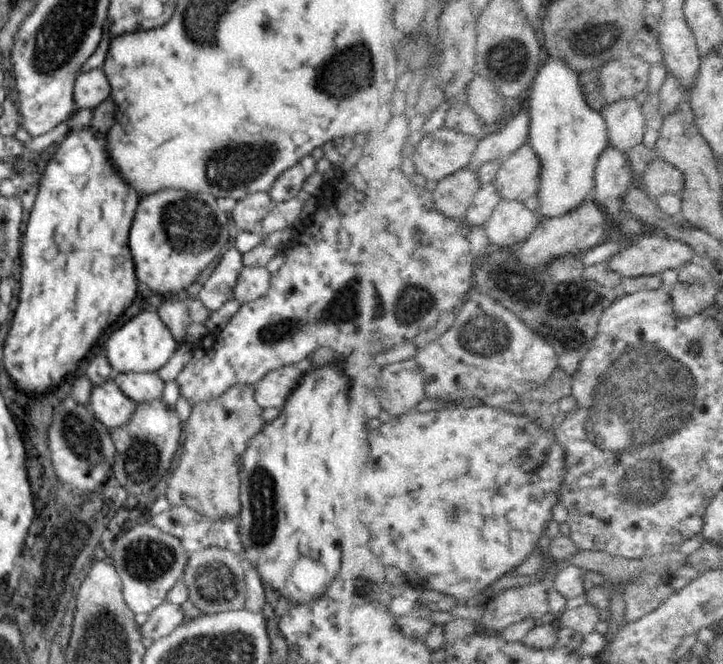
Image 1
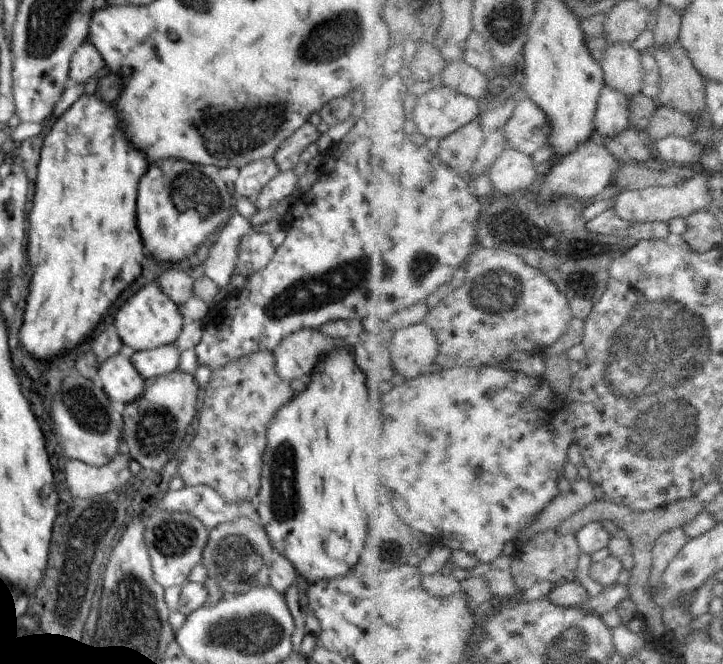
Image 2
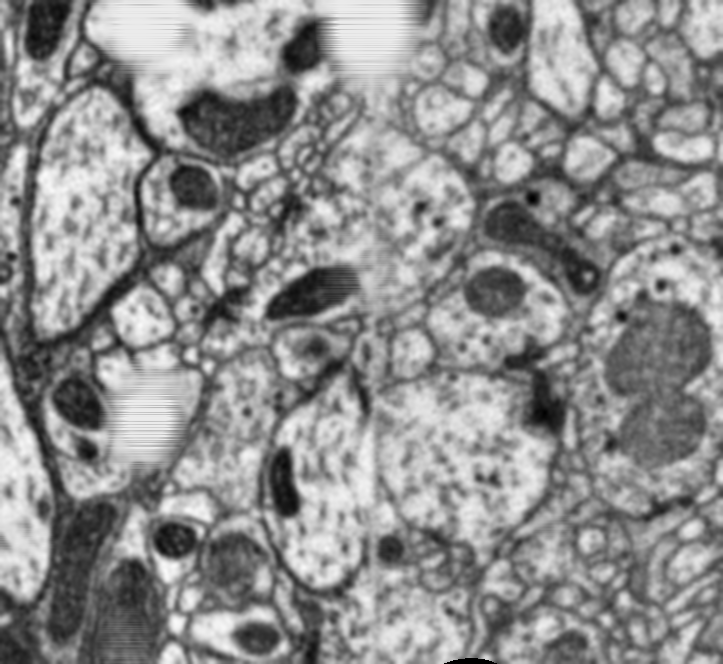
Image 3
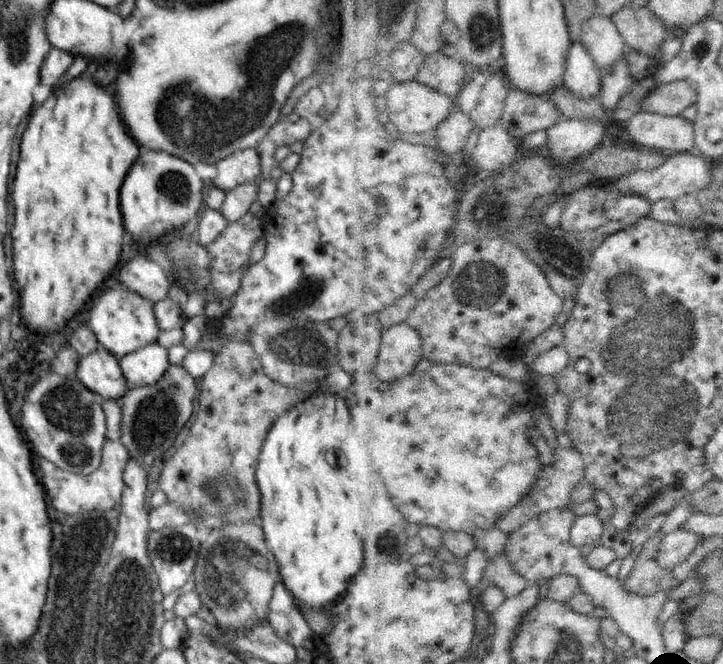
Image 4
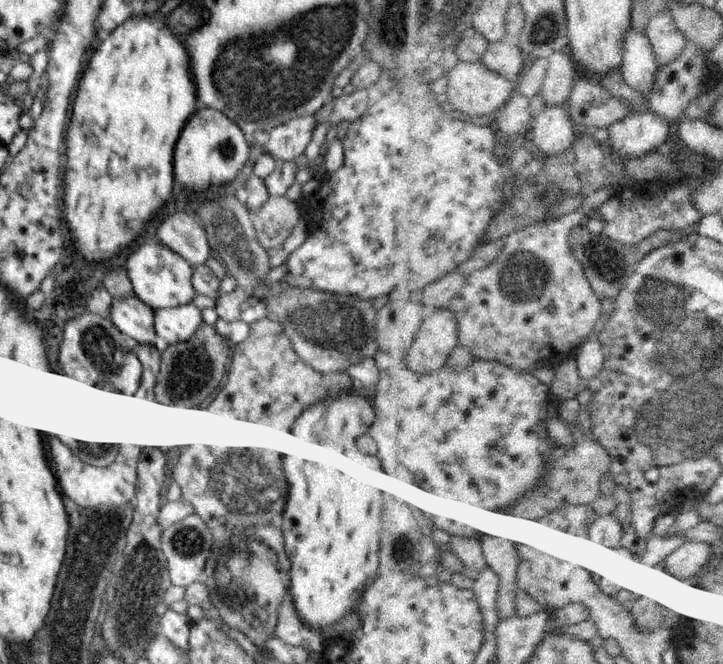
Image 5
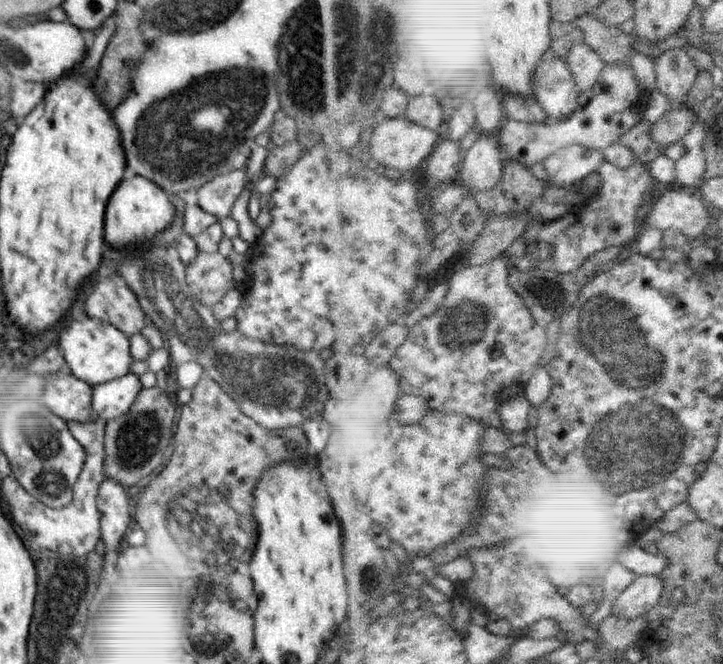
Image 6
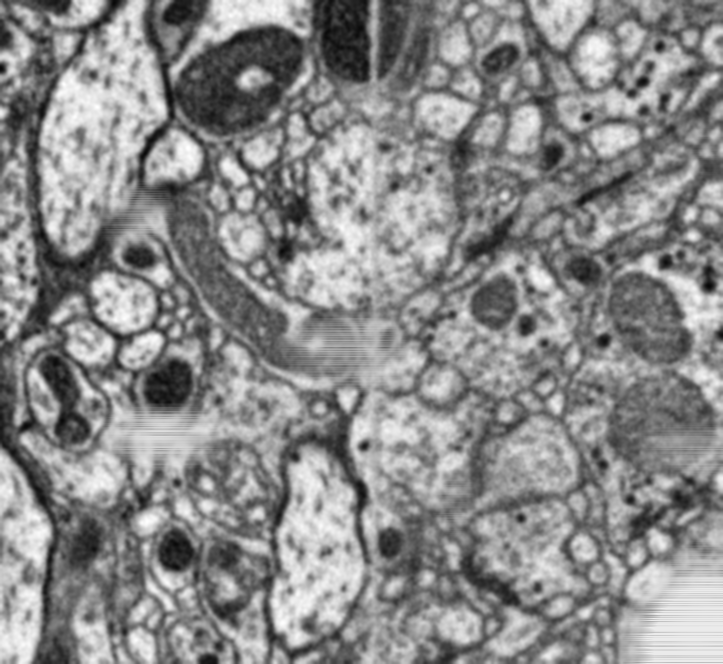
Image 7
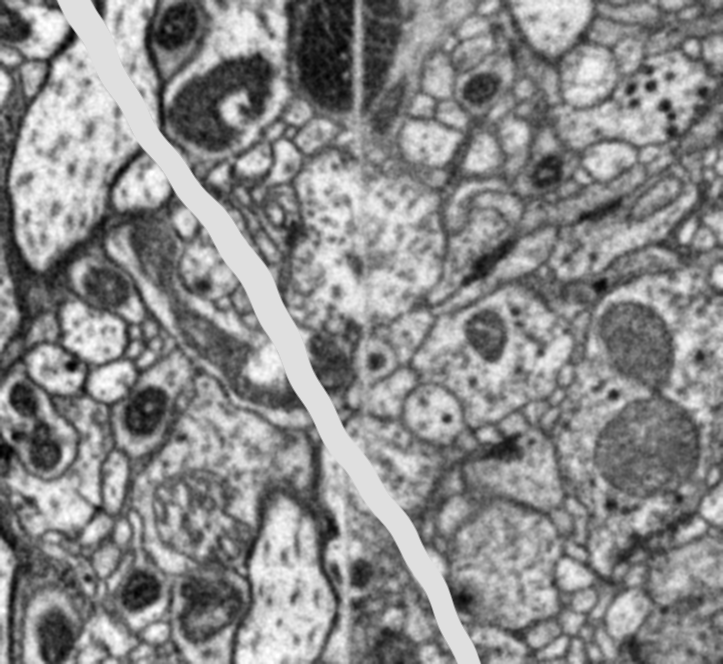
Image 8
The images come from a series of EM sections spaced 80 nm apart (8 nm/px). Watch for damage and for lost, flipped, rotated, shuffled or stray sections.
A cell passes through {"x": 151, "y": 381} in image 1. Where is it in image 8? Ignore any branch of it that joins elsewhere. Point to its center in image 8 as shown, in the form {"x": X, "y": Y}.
{"x": 109, "y": 384}

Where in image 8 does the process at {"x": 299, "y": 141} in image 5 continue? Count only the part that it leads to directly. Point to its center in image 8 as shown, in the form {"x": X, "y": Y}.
{"x": 251, "y": 168}

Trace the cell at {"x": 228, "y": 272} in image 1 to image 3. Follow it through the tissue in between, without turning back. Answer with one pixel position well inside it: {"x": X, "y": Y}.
{"x": 212, "y": 268}

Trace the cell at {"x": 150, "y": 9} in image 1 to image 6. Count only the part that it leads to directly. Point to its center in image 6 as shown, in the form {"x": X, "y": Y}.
{"x": 89, "y": 6}

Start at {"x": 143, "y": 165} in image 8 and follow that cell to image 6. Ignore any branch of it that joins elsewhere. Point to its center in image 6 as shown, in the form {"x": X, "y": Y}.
{"x": 140, "y": 211}

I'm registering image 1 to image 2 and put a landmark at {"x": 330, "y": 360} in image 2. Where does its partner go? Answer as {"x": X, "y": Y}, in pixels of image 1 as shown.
{"x": 316, "y": 393}

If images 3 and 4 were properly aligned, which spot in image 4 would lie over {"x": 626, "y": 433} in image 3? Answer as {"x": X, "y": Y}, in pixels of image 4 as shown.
{"x": 617, "y": 420}

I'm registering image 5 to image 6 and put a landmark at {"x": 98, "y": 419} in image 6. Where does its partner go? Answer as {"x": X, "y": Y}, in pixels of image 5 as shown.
{"x": 154, "y": 339}

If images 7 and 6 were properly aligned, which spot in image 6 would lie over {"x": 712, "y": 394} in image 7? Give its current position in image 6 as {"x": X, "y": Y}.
{"x": 684, "y": 412}

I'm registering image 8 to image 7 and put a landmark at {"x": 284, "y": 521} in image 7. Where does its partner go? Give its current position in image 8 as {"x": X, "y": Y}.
{"x": 256, "y": 554}

